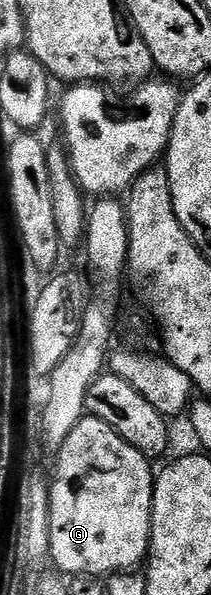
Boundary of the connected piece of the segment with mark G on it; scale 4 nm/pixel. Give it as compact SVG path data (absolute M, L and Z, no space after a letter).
M87 414L56 449L56 456L54 480L49 481L52 564L81 578L130 574L141 569L150 555L156 479L146 453L120 438L108 422Z

